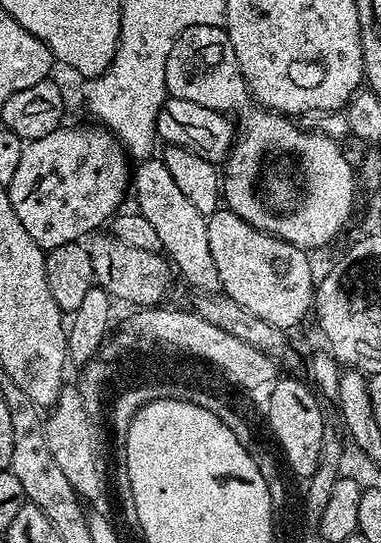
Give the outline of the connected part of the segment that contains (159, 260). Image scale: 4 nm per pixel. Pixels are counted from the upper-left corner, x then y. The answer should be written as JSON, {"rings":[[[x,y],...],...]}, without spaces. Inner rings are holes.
{"rings":[[[95,234],[86,245],[89,258],[93,262],[93,274],[98,287],[106,290],[107,295],[116,301],[124,300],[131,306],[159,306],[164,303],[167,291],[171,288],[173,268],[166,255],[149,250],[133,250],[110,234]]]}

